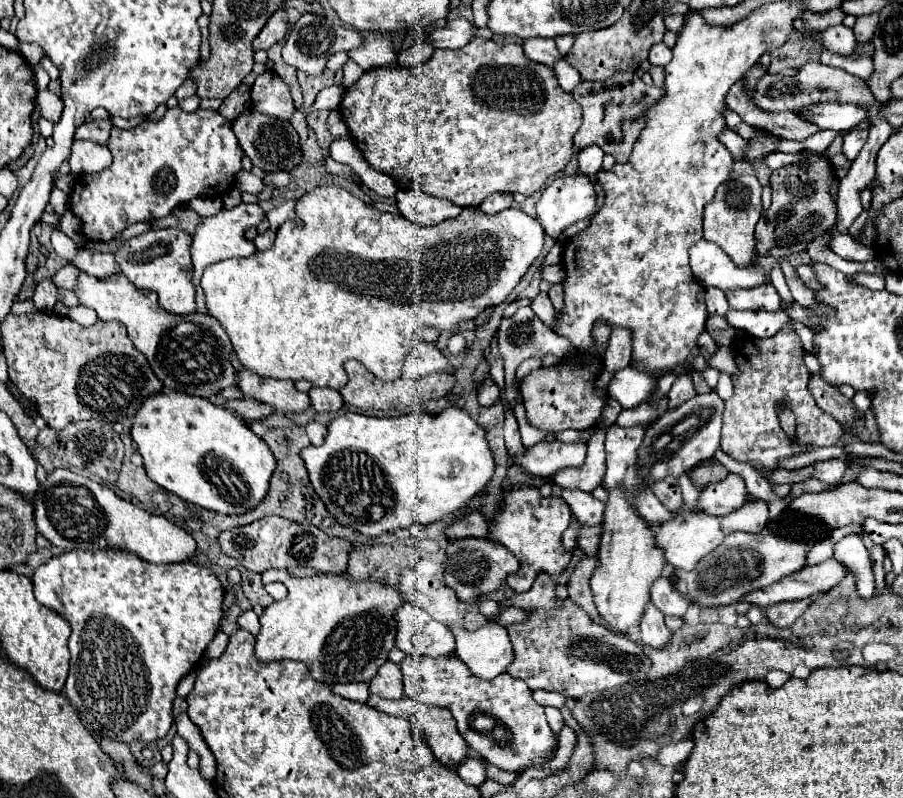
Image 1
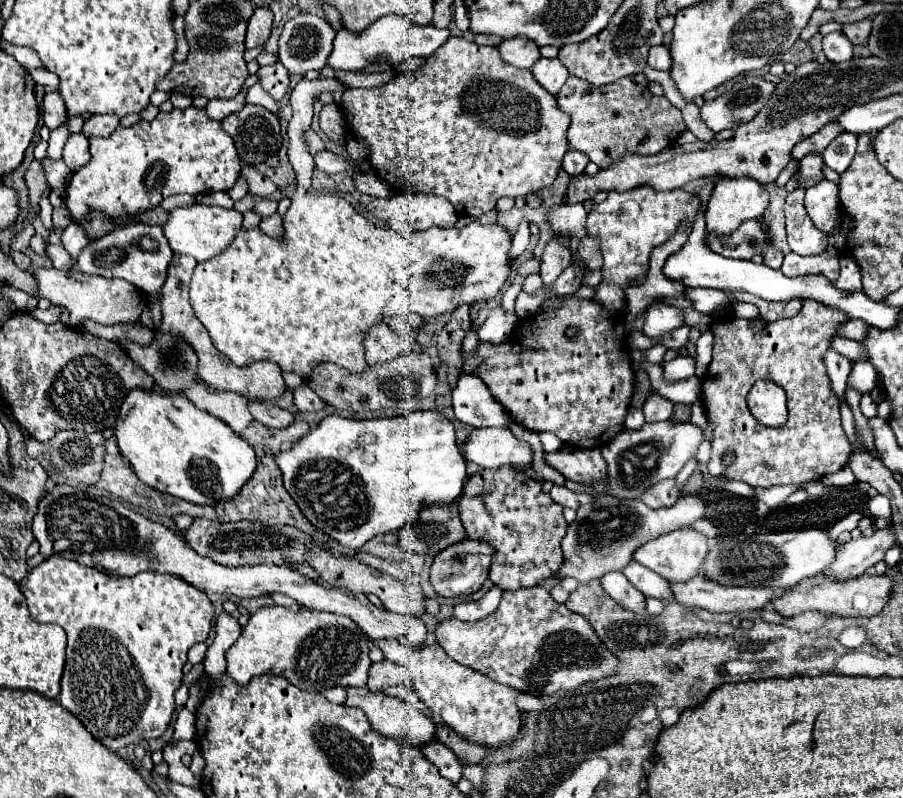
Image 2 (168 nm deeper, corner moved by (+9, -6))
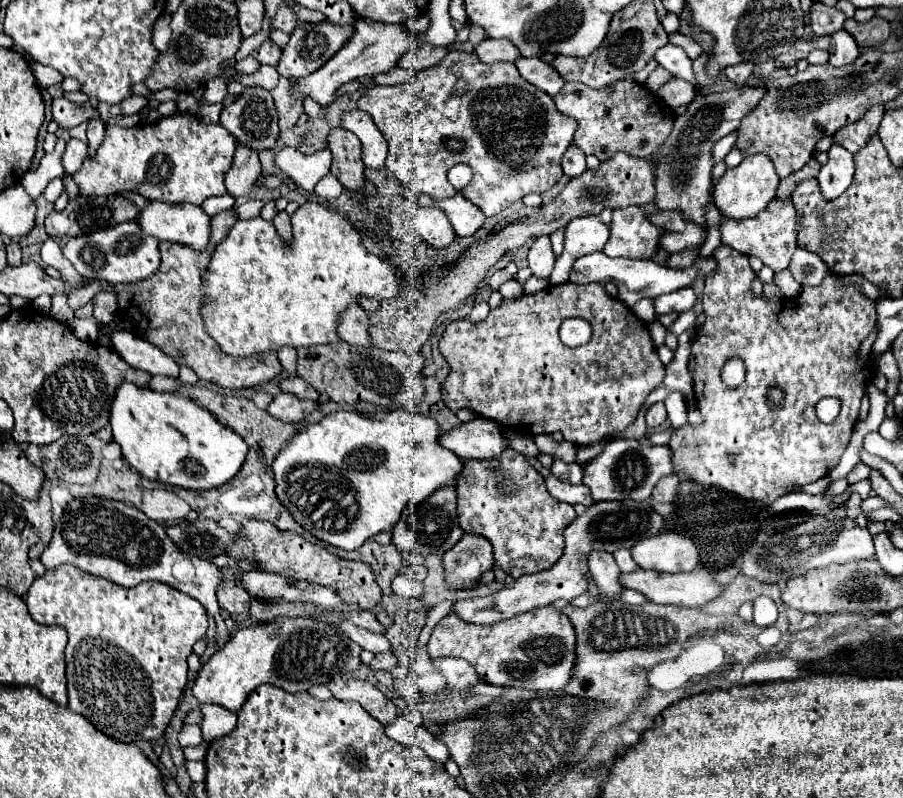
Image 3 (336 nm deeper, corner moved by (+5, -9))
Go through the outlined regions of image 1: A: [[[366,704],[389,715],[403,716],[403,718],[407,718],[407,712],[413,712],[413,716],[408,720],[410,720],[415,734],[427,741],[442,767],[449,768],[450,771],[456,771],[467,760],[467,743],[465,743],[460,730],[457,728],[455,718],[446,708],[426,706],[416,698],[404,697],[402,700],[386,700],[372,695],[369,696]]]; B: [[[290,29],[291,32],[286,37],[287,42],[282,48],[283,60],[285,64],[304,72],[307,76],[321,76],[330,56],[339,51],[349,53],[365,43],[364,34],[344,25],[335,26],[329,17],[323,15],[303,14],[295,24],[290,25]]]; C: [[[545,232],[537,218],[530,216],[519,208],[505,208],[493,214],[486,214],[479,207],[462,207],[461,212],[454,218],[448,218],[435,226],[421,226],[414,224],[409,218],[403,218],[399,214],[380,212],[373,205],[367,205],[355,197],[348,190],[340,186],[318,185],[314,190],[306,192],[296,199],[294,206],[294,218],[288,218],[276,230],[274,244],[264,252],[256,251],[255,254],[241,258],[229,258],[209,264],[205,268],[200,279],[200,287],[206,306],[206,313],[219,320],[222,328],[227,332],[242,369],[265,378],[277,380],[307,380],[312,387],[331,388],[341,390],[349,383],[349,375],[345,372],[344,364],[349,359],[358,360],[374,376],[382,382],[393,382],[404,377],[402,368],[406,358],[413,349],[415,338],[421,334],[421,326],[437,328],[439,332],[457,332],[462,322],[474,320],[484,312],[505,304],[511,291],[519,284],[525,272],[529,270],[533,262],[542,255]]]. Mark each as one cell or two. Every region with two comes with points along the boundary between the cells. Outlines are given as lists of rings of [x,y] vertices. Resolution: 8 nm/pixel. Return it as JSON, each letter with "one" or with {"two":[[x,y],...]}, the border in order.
{"A":"one","B":"one","C":"one"}

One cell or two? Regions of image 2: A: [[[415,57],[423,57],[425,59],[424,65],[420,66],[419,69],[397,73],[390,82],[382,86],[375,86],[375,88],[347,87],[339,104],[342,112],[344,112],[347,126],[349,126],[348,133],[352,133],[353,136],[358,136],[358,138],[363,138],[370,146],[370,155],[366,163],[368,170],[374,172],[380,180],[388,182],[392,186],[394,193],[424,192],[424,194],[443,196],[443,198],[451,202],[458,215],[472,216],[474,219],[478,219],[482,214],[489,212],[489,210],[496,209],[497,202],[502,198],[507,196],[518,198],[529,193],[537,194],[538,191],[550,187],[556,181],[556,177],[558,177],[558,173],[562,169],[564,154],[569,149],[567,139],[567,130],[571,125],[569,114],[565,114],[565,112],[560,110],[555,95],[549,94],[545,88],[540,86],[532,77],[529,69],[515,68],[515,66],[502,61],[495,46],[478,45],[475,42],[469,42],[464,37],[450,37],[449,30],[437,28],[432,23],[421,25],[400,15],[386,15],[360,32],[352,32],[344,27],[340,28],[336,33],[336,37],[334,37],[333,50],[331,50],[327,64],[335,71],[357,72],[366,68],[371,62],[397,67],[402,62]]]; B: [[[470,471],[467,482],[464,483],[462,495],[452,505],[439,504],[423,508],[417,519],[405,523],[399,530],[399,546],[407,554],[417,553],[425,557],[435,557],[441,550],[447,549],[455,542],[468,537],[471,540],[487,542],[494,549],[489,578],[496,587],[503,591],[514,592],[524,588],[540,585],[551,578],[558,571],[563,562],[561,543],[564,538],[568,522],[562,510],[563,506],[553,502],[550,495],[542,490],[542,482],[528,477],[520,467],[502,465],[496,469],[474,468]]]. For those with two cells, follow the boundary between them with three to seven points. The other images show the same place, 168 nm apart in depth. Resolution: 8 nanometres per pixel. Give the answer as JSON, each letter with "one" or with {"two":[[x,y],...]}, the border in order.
{"A":{"two":[[449,36],[443,44],[424,58]]},"B":{"two":[[456,503],[459,520],[467,536]]}}

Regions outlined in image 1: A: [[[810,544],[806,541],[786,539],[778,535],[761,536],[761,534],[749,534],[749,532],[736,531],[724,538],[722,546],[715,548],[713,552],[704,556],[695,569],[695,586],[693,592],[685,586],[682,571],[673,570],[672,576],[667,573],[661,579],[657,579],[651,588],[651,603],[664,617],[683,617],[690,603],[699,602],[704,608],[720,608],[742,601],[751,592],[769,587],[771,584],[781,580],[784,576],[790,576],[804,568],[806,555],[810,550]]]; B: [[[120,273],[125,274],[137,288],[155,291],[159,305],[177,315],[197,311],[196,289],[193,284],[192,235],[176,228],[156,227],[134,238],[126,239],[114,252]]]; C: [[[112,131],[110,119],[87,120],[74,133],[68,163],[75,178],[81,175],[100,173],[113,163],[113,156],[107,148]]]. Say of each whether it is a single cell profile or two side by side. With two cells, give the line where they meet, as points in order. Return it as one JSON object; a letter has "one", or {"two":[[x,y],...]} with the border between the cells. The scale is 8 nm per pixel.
{"A":{"two":[[672,575],[673,586],[690,602]]},"B":"one","C":{"two":[[74,140],[85,139],[105,145]]}}

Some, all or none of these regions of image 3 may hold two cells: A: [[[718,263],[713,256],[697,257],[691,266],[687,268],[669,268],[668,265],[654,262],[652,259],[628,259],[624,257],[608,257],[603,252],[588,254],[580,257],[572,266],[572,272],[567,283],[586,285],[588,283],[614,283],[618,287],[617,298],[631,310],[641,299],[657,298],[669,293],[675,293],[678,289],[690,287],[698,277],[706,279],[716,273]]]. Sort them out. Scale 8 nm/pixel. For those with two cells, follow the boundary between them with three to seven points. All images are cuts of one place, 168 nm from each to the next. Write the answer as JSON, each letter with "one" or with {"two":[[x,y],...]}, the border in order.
{"A":"one"}

